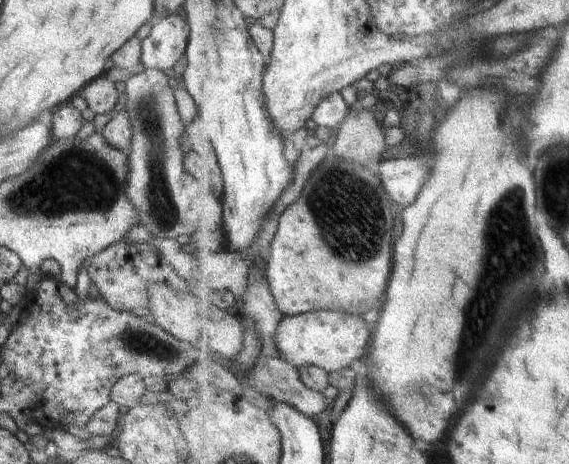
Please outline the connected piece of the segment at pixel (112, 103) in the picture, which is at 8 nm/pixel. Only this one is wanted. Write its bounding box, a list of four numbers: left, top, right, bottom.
[80,74,119,115]

